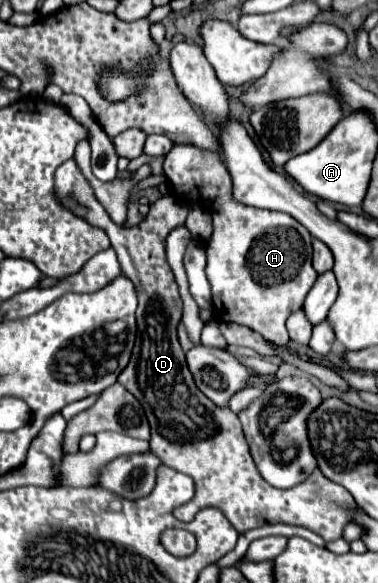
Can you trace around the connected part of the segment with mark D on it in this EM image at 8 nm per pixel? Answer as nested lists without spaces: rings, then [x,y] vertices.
[[[75,159],[65,161],[55,173],[55,197],[73,215],[101,227],[111,239],[111,247],[117,251],[123,273],[135,283],[139,297],[137,307],[137,341],[133,355],[125,371],[119,375],[119,383],[131,391],[145,409],[147,421],[151,425],[151,451],[161,457],[161,461],[195,479],[195,497],[177,507],[173,513],[179,521],[191,521],[195,513],[203,507],[219,507],[225,517],[233,523],[239,533],[261,527],[265,523],[287,523],[301,525],[319,533],[325,541],[335,541],[343,537],[343,529],[353,521],[357,503],[341,485],[325,479],[321,471],[299,483],[293,489],[277,489],[265,479],[261,479],[251,455],[245,435],[241,431],[239,417],[227,407],[221,411],[217,405],[209,403],[205,395],[193,383],[191,371],[187,369],[185,353],[179,345],[177,325],[183,315],[183,301],[179,287],[175,283],[173,271],[165,259],[165,237],[169,231],[185,223],[187,203],[175,195],[165,195],[155,201],[147,217],[127,229],[115,225],[101,203],[95,199],[91,185],[81,175]]]

